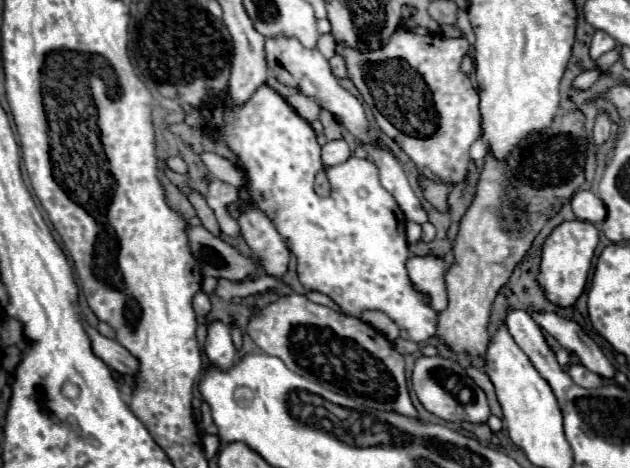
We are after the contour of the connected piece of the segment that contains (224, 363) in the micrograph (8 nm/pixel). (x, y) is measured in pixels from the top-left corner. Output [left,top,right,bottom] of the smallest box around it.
[204,321,236,369]

